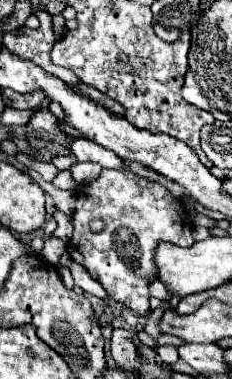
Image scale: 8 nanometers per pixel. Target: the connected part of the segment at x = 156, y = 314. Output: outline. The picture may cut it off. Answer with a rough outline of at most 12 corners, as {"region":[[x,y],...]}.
{"region":[[165,308],[153,310],[143,330],[154,340],[162,334],[159,320]]}

